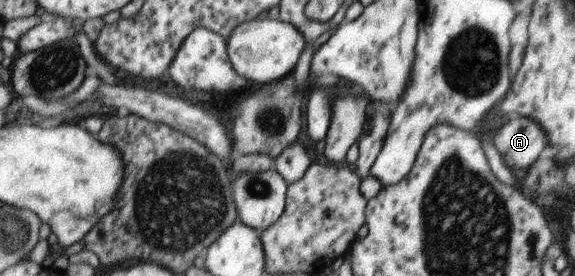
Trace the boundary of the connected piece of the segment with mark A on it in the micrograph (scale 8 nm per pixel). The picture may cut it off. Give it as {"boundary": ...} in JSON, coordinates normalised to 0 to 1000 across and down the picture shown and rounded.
{"boundary":[[[903,424],[875,446],[864,467],[857,496],[857,529],[871,562],[878,605],[920,612],[941,554],[941,540],[948,533],[948,496],[927,438]]]}

